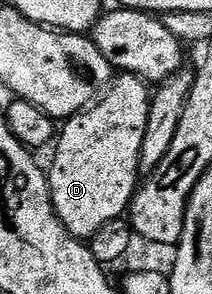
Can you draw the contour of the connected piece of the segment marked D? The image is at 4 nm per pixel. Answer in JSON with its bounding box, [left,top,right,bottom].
[47,73,150,239]

